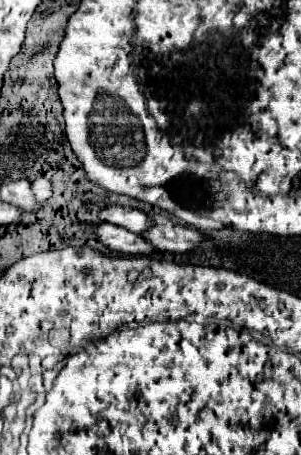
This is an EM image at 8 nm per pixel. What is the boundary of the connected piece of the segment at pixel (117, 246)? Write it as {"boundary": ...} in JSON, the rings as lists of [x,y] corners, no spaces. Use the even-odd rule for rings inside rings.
{"boundary":[[[99,222],[95,236],[103,246],[107,246],[109,250],[115,250],[115,252],[137,254],[137,256],[139,254],[157,254],[157,250],[151,248],[151,244],[147,244],[139,234],[119,228],[119,226],[113,226],[113,224]]]}

